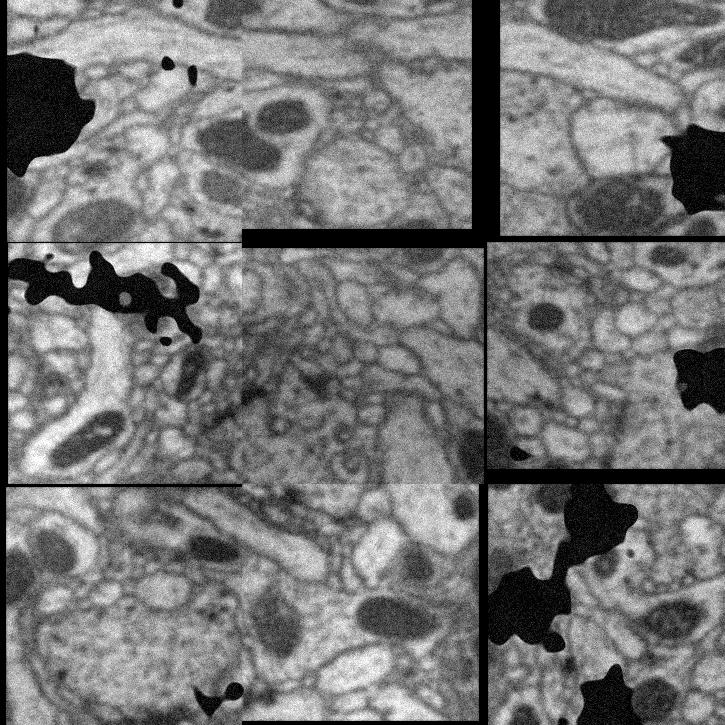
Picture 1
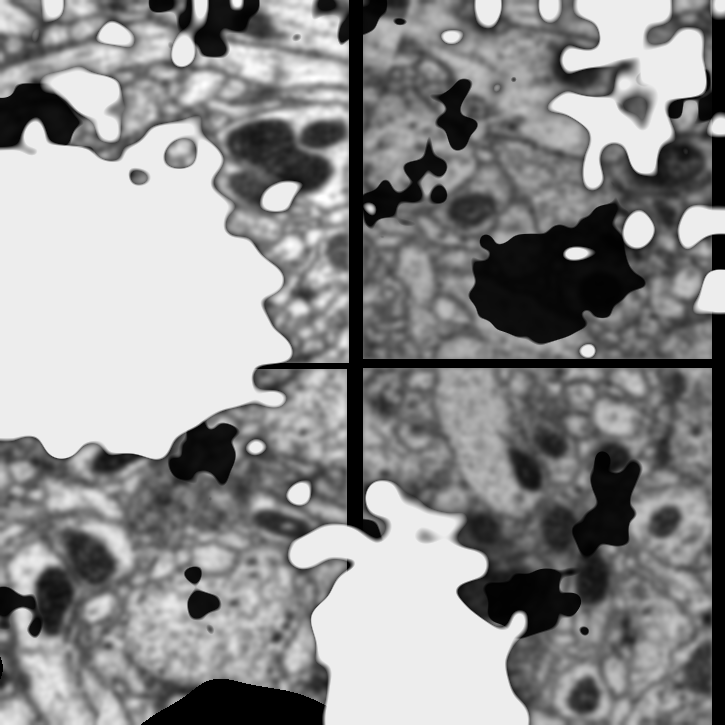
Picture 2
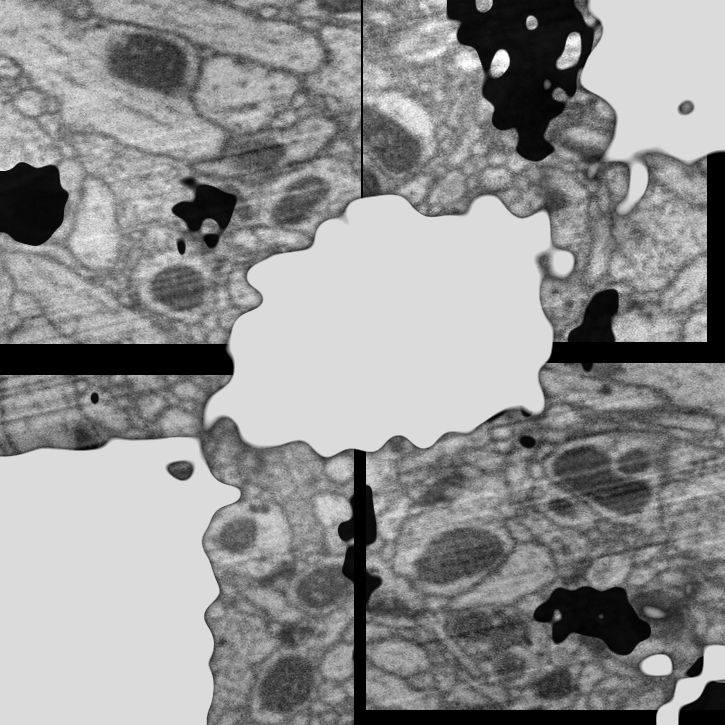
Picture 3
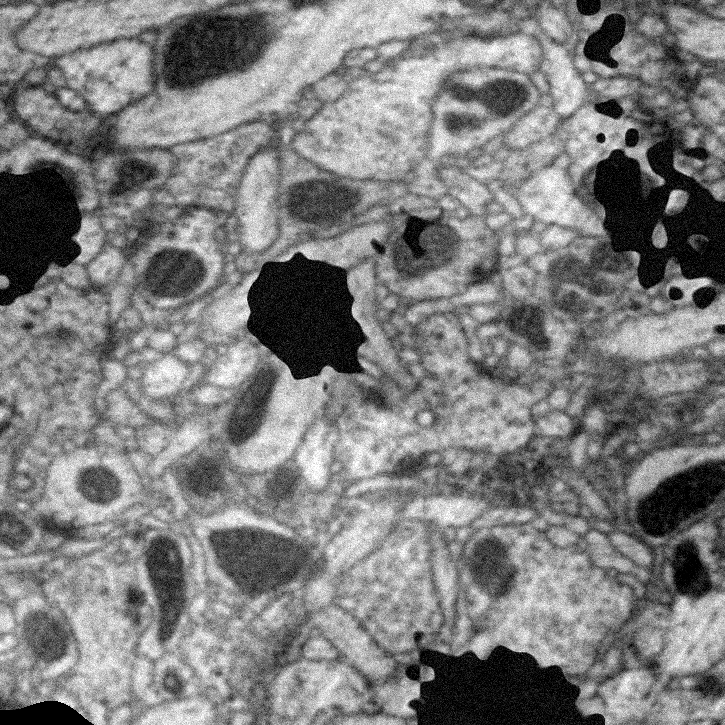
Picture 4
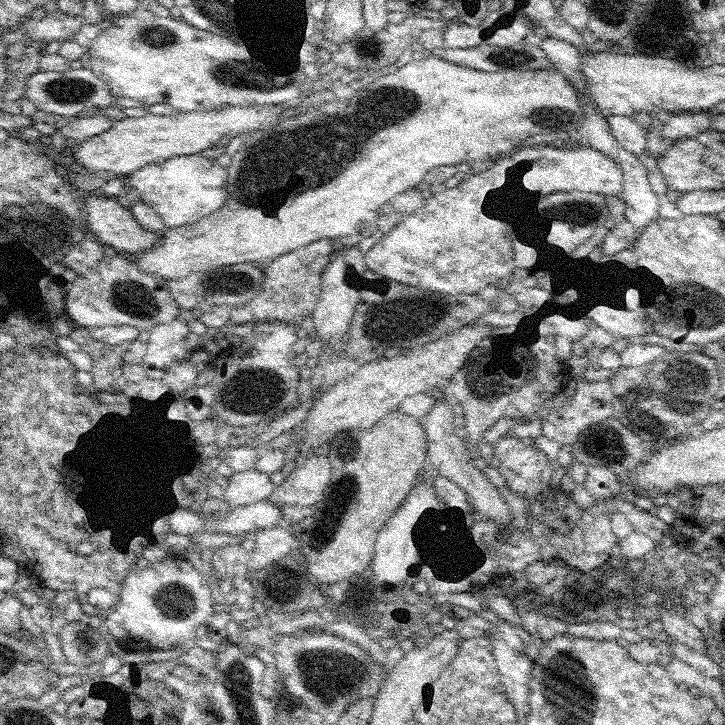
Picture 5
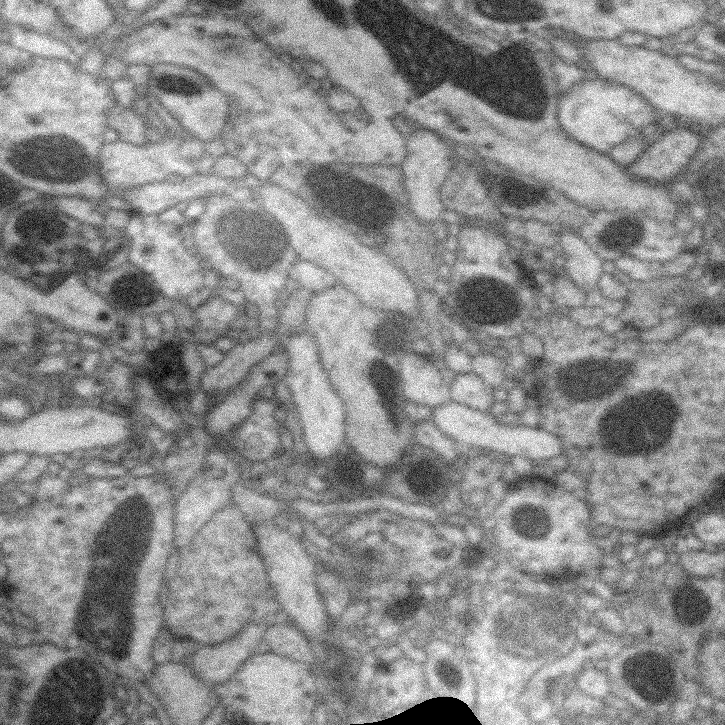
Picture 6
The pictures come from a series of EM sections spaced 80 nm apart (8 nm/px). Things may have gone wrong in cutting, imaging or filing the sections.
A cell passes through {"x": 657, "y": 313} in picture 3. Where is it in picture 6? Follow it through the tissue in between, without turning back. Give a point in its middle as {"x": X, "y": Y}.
{"x": 188, "y": 702}

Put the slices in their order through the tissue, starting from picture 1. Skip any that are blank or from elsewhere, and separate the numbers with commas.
1, 2, 3, 4, 5, 6

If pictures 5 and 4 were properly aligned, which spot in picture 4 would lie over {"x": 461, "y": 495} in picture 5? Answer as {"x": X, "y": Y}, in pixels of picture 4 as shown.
{"x": 382, "y": 379}

